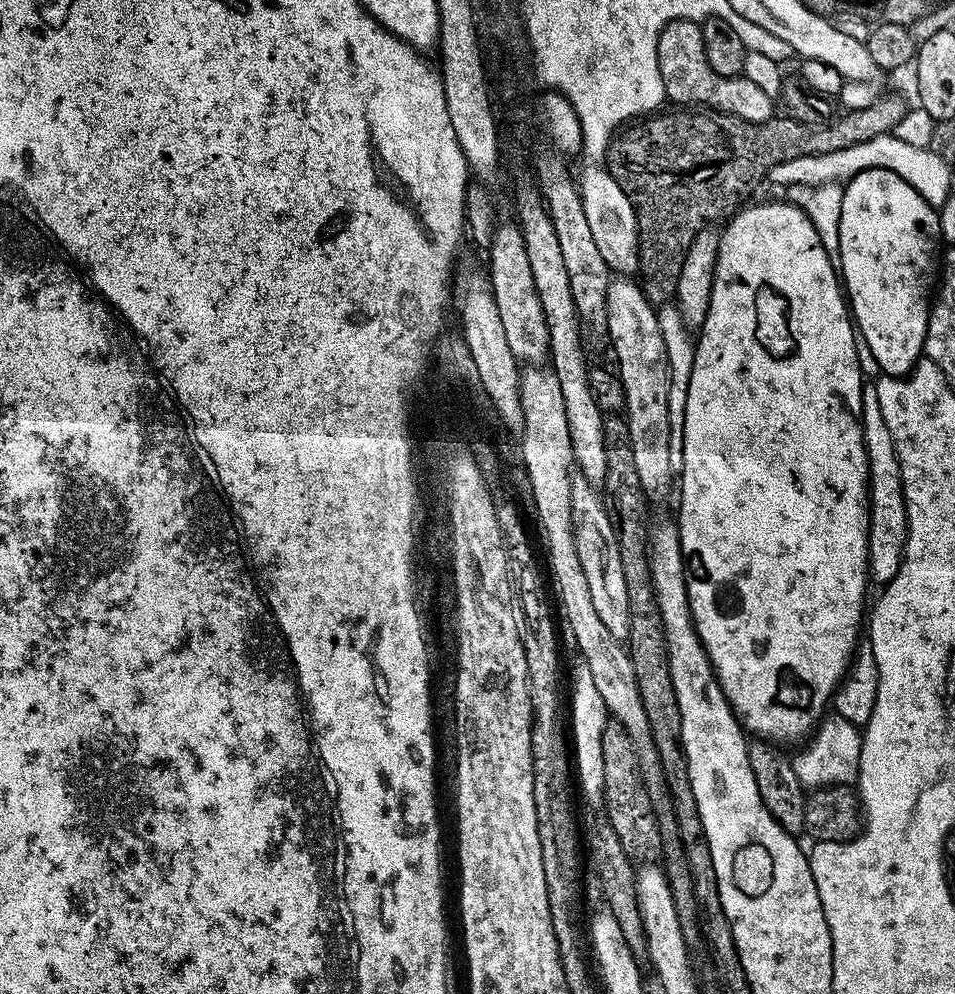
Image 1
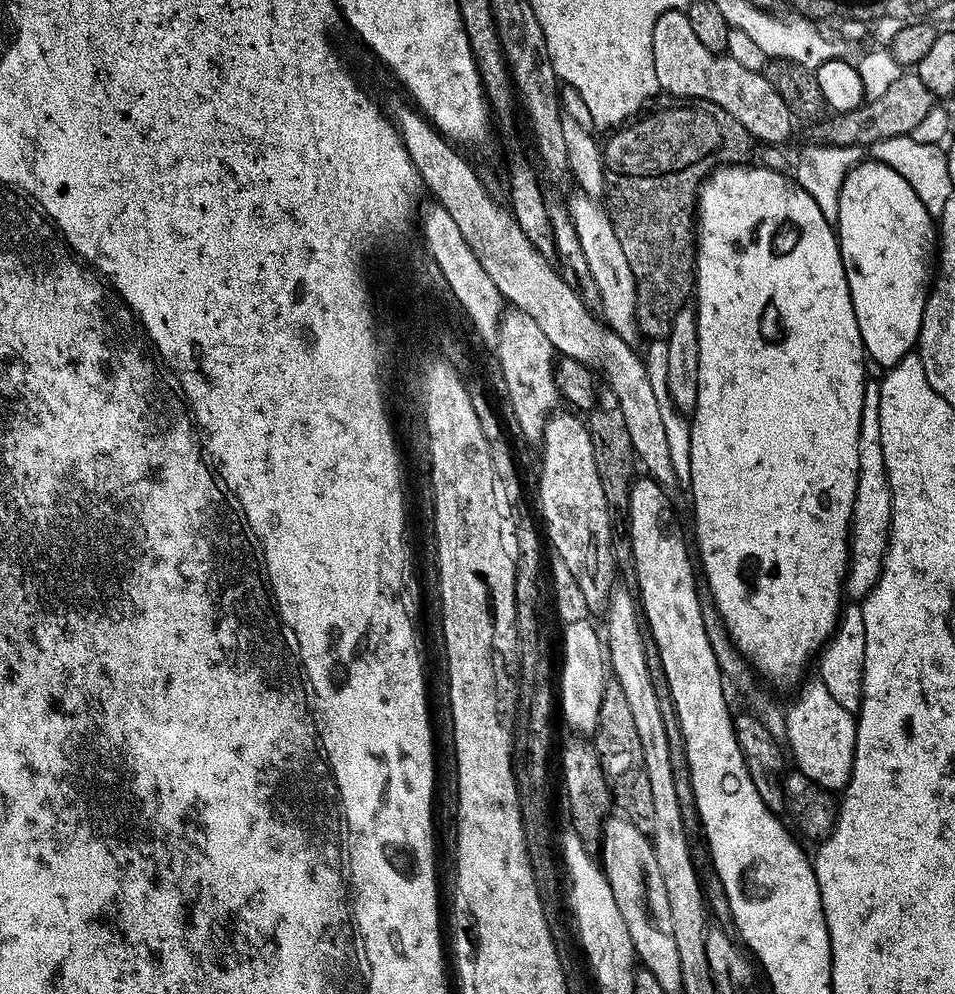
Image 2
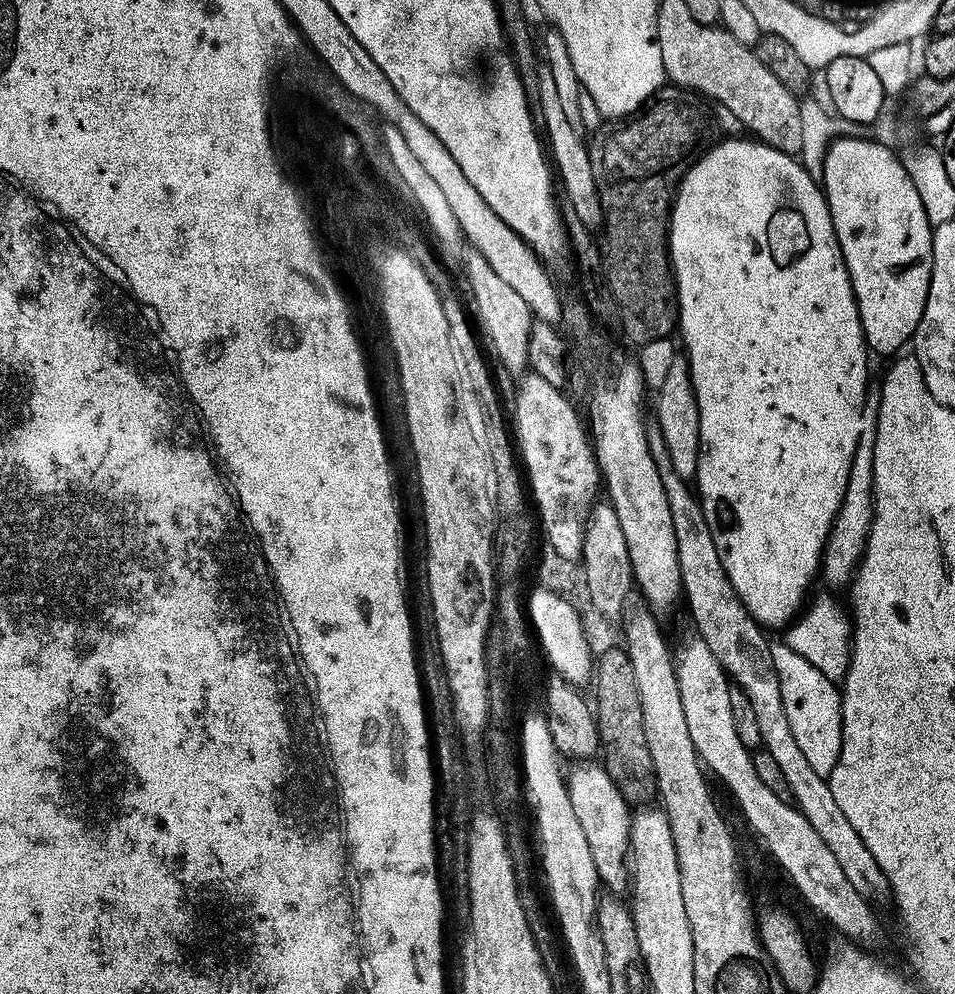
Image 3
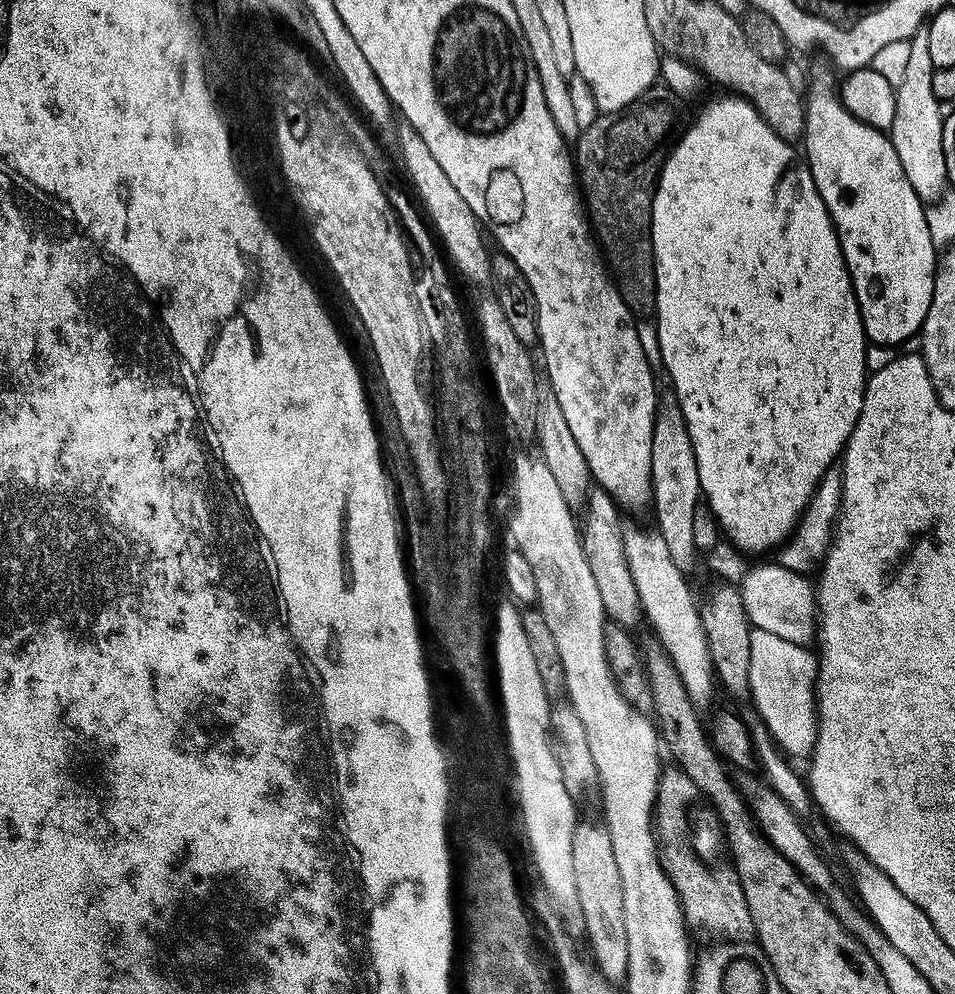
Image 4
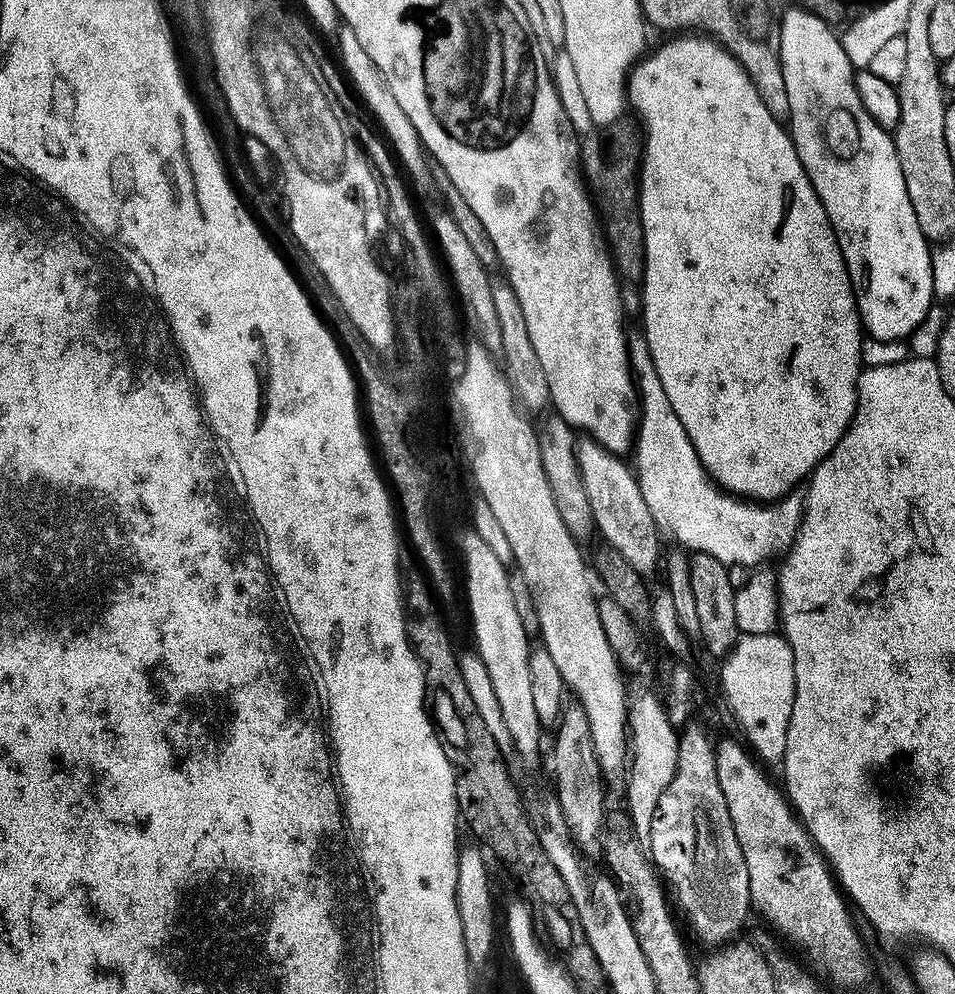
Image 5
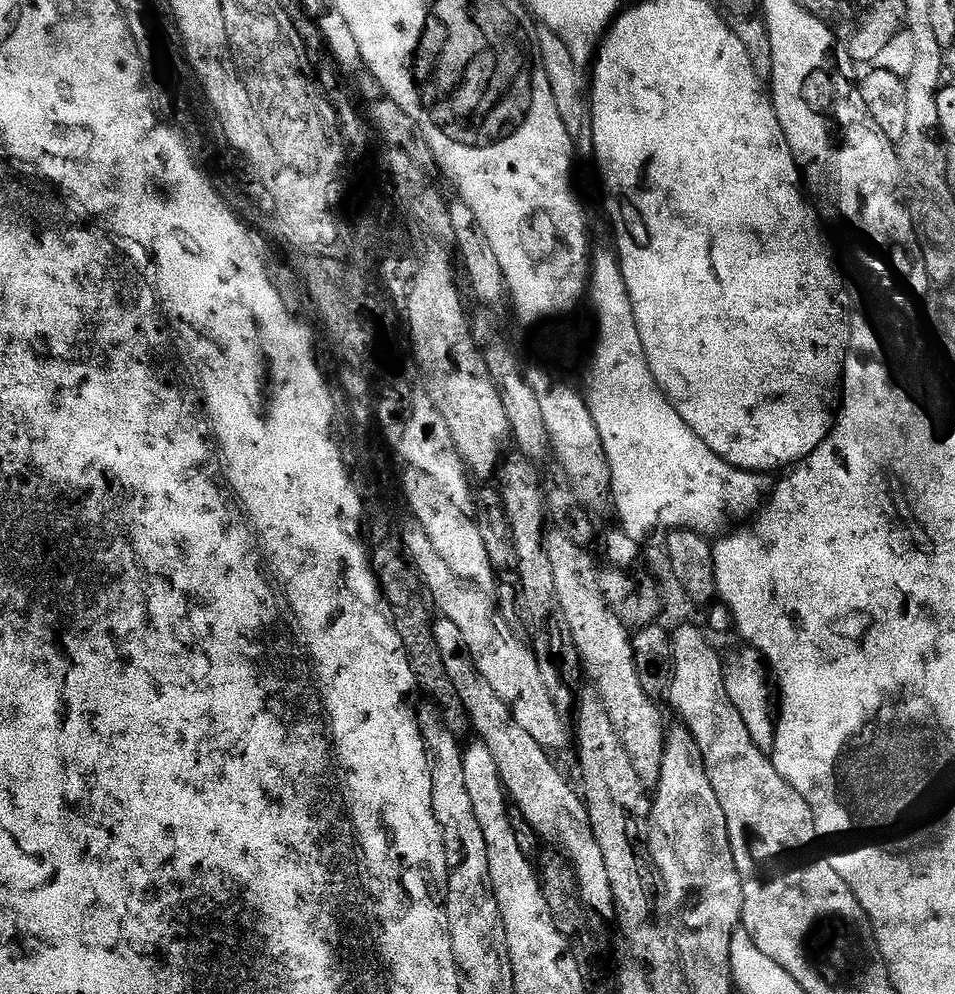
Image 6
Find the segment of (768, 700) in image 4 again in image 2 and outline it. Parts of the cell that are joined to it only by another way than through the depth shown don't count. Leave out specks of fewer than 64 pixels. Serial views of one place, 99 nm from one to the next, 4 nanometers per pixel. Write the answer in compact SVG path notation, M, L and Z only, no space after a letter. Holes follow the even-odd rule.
M812 678L809 684L802 685L784 721L786 741L792 747L798 771L827 790L843 789L852 773L856 721L853 713L838 704L820 679Z

